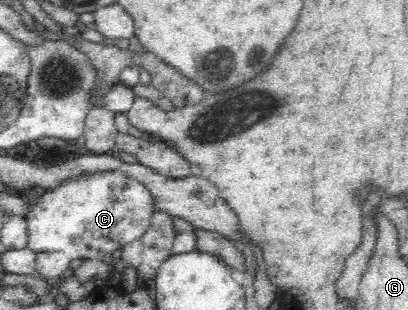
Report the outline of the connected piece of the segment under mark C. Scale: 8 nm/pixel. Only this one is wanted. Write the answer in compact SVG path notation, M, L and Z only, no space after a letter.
M93 172L81 174L81 178L73 178L63 182L61 186L55 186L55 190L47 189L44 192L37 192L31 199L32 205L26 215L27 222L27 249L33 253L63 253L72 259L93 259L111 262L113 252L122 252L121 248L140 239L148 230L149 223L152 223L153 215L157 209L153 206L153 197L147 188L133 180L123 172Z

